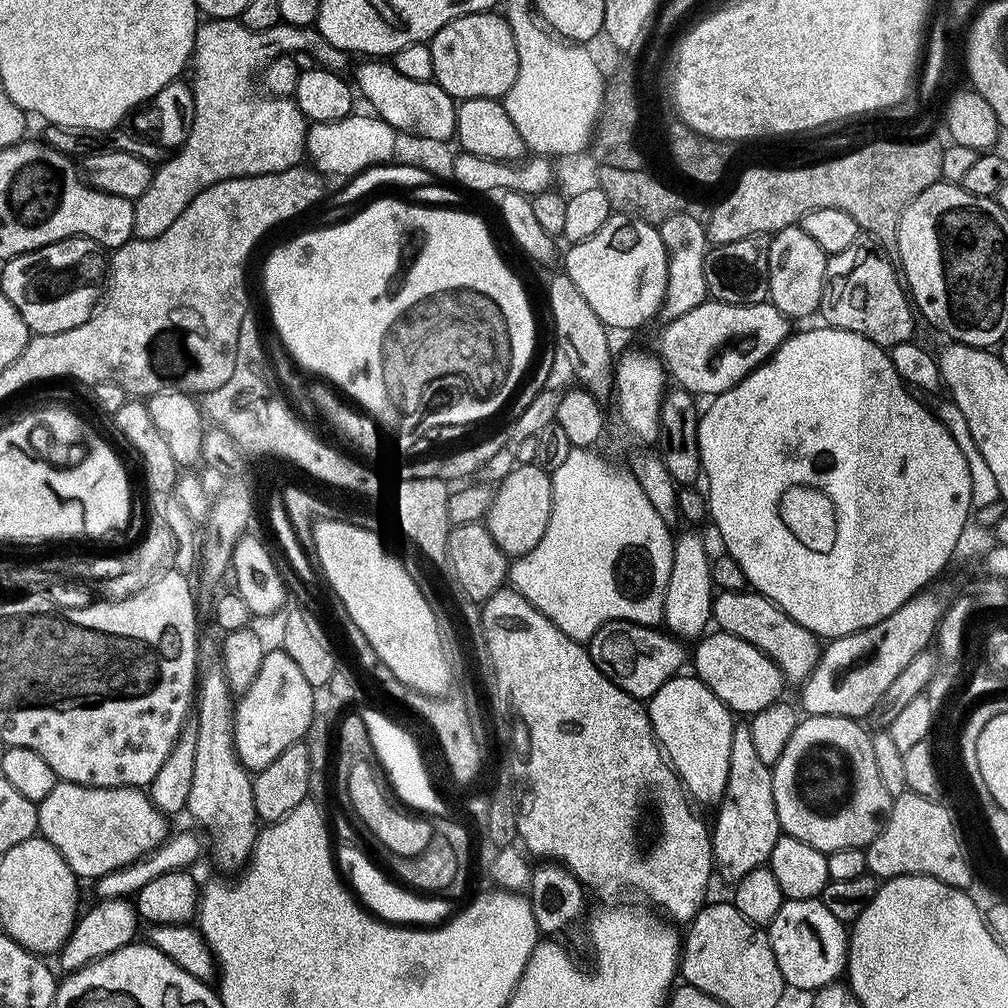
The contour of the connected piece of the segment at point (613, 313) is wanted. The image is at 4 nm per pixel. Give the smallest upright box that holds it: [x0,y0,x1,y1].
[563,214,670,329]

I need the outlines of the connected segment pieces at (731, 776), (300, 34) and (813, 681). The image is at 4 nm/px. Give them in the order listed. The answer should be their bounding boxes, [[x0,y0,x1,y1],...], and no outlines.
[[710,723,782,882],[134,18,348,239],[799,588,944,720]]

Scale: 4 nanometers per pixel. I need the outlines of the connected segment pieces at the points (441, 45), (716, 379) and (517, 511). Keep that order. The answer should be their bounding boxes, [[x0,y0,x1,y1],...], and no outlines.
[[430,11,518,100],[658,300,790,396],[486,463,551,558]]

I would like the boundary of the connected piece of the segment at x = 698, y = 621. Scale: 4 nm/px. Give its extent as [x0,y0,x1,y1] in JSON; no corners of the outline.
[662,531,712,642]

